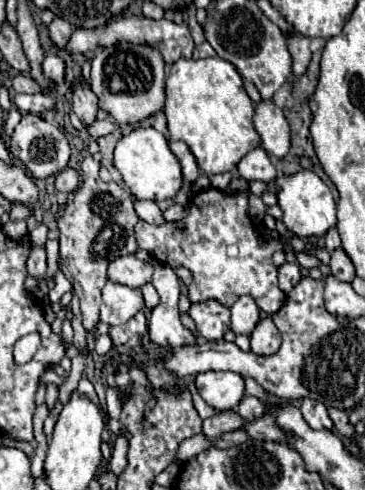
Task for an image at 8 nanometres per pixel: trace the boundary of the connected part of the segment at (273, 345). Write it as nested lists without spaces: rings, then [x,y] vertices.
[[[264,317],[258,321],[258,325],[254,327],[254,331],[250,335],[250,343],[252,343],[252,351],[256,355],[272,355],[272,351],[280,349],[282,337],[280,337],[280,331],[276,329],[272,317]]]

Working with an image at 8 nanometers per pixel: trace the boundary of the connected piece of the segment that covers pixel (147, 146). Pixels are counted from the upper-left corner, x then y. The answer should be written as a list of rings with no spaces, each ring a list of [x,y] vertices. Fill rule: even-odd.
[[[136,127],[128,135],[122,135],[114,149],[114,167],[136,199],[152,199],[156,203],[172,199],[184,183],[176,155],[170,151],[166,137],[154,127]]]

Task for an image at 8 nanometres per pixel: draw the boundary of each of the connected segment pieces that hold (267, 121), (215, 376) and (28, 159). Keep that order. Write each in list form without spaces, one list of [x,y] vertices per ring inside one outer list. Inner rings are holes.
[[[260,101],[254,105],[254,127],[258,135],[262,137],[262,147],[268,151],[268,155],[282,159],[288,155],[288,143],[290,143],[290,127],[280,107],[276,107],[272,101]]]
[[[204,371],[194,383],[200,397],[216,411],[236,411],[236,403],[244,397],[244,379],[232,371]]]
[[[28,113],[26,117],[20,119],[20,123],[16,125],[16,129],[12,133],[10,153],[14,155],[14,159],[18,159],[22,165],[26,165],[26,169],[32,173],[34,179],[46,179],[50,175],[60,173],[68,165],[70,147],[68,147],[68,139],[62,133],[62,129],[44,121],[38,115]]]

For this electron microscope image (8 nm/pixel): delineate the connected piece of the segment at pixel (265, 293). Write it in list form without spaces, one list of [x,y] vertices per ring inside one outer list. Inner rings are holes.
[[[216,189],[200,191],[192,197],[188,205],[188,215],[180,221],[164,221],[160,225],[138,221],[134,225],[136,243],[140,249],[152,253],[160,263],[176,267],[186,267],[192,273],[192,287],[188,287],[188,297],[192,303],[204,299],[216,299],[228,307],[240,297],[250,295],[256,305],[274,315],[286,295],[278,287],[276,267],[272,263],[274,251],[292,251],[274,239],[260,239],[248,217],[248,195],[246,193],[222,193]]]

